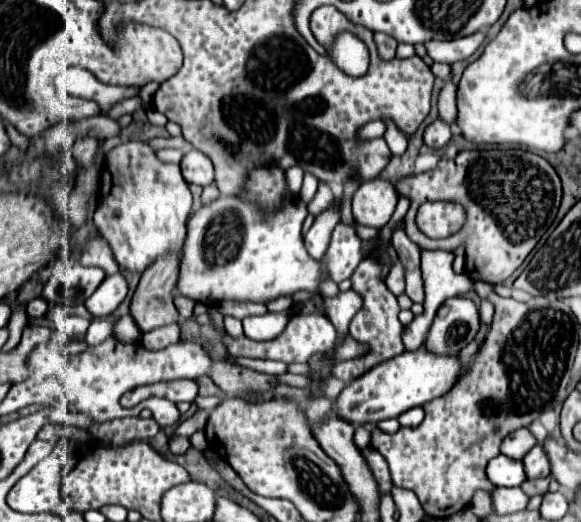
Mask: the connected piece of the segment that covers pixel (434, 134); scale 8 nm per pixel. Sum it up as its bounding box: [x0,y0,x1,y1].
[423,119,451,149]

